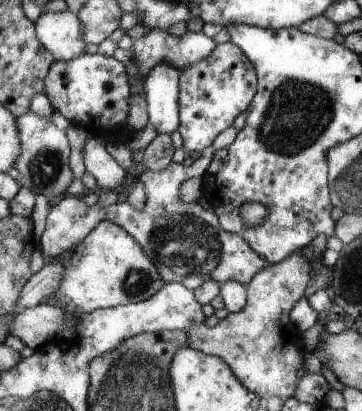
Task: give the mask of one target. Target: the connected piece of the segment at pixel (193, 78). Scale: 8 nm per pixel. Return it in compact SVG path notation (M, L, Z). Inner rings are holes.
M231 42L218 45L206 61L190 65L179 73L178 133L184 140L182 149L187 155L203 153L204 147L210 147L220 131L232 126L238 113L249 110L248 105L257 94L256 75L253 63Z

